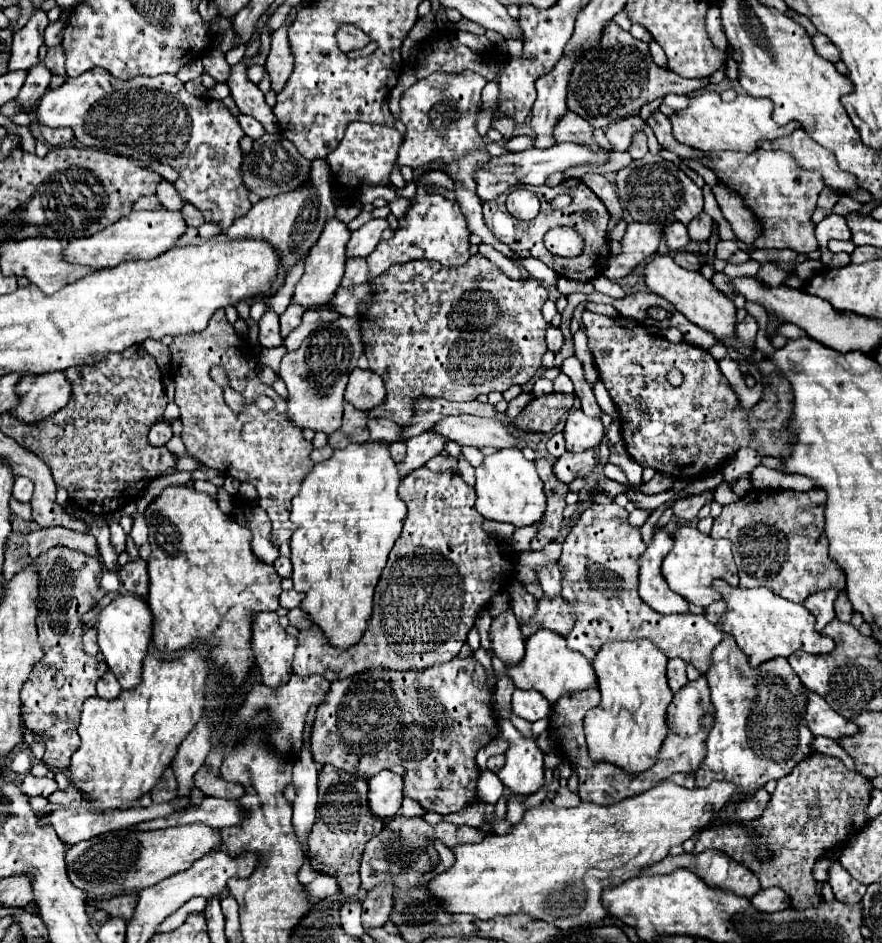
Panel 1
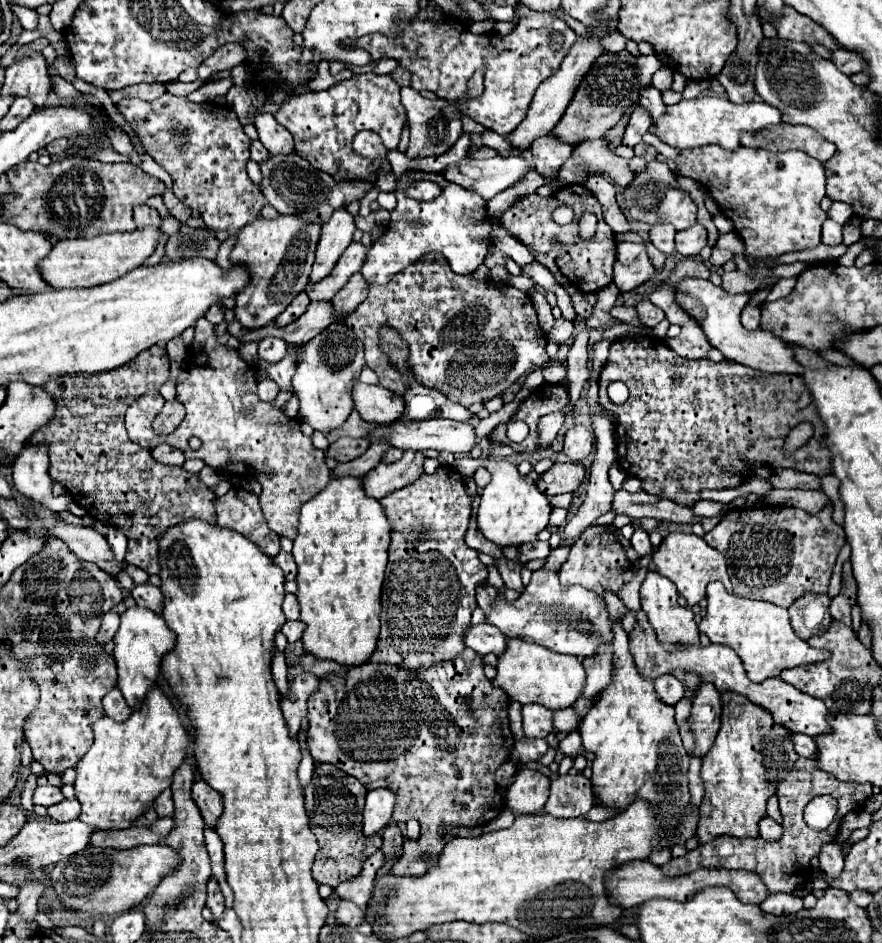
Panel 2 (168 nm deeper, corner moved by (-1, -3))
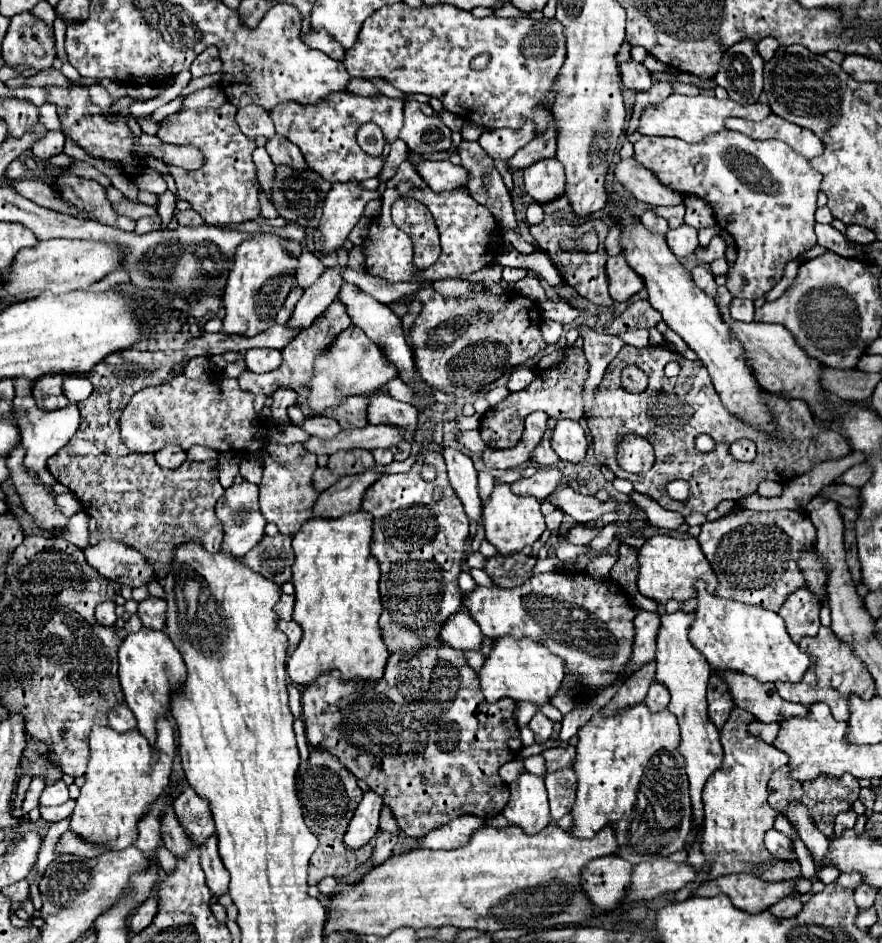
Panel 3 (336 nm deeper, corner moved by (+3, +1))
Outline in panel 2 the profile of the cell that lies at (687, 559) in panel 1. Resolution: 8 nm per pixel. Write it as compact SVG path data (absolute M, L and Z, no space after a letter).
M670 532L662 540L662 544L656 548L656 552L652 554L650 570L656 570L658 574L672 580L674 586L678 588L678 594L684 596L690 606L694 606L694 604L698 604L700 600L706 598L706 586L712 580L720 580L726 586L726 590L732 592L732 582L730 582L730 576L728 576L728 566L726 566L724 554L720 550L708 546L706 540L696 536L696 534Z

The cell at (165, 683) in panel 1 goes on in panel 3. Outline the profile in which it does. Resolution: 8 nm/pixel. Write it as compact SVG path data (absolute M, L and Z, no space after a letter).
M164 718L158 720L156 750L160 752L160 760L152 768L152 748L138 730L120 734L104 726L92 728L92 756L86 770L86 784L82 786L76 808L70 816L70 830L78 838L90 844L102 844L110 850L124 850L136 840L138 820L148 812L150 804L162 794L162 790L170 782L170 770L174 760L174 730Z

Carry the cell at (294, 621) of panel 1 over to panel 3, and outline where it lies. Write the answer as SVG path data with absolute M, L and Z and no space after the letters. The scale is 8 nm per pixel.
M290 620L290 622L280 622L280 630L288 636L288 642L290 642L292 646L296 646L296 644L302 640L302 628L300 628L294 620Z

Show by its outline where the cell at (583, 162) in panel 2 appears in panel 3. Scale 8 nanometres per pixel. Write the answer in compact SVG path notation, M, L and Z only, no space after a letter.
M634 158L622 160L616 166L616 180L624 180L624 188L640 202L650 206L676 206L682 204L684 196L668 186L664 186L648 168L644 168Z

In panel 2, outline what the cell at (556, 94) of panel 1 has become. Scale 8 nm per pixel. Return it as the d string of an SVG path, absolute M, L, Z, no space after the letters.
M552 132L546 136L540 136L540 140L536 138L532 148L532 166L542 174L542 176L556 176L560 166L564 164L564 160L570 156L572 146L568 146L566 142L562 142L560 138L556 138Z

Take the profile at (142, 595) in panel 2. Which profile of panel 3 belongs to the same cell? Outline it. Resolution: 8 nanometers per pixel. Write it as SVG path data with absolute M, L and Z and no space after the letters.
M150 596L138 604L138 616L146 628L164 630L166 628L166 602Z

